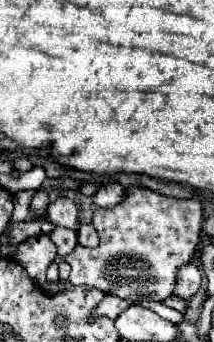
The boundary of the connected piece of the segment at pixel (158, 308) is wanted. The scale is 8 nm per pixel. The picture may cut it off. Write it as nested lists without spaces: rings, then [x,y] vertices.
[[[144,298],[138,302],[138,305],[156,312],[160,317],[174,323],[175,325],[179,325],[183,321],[183,317],[180,312],[167,307],[163,303]]]

